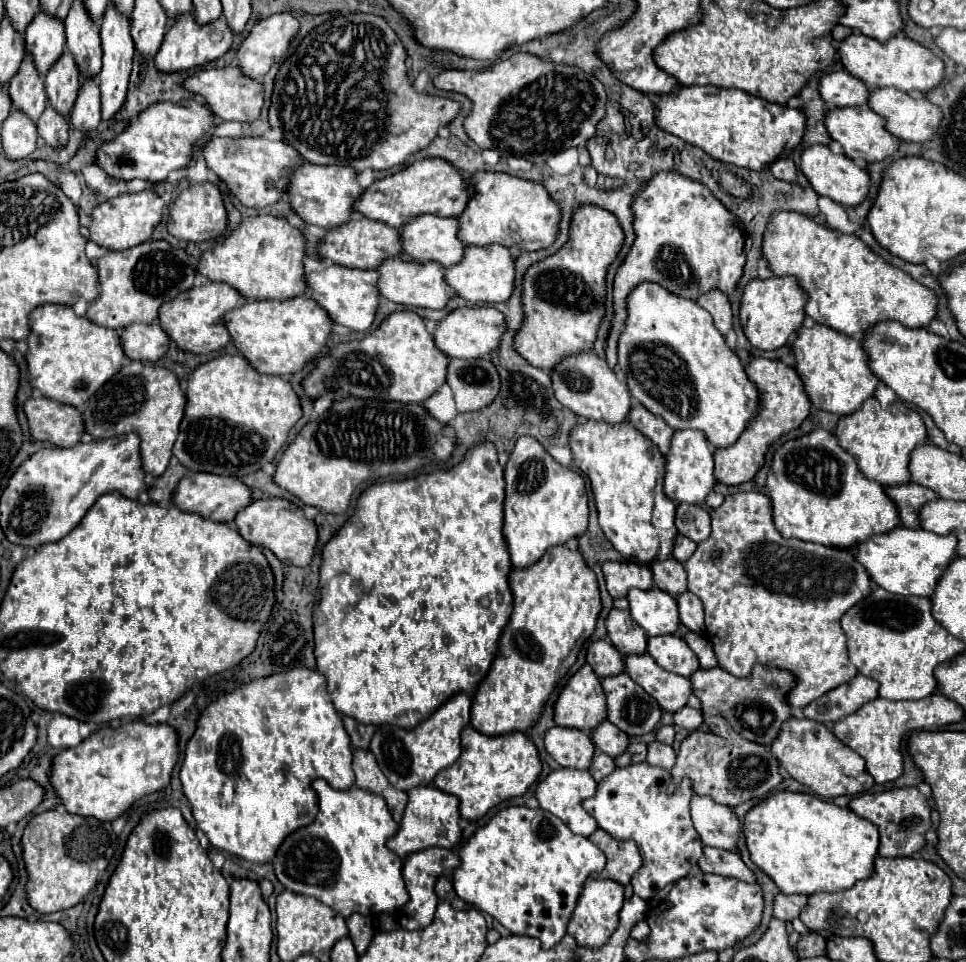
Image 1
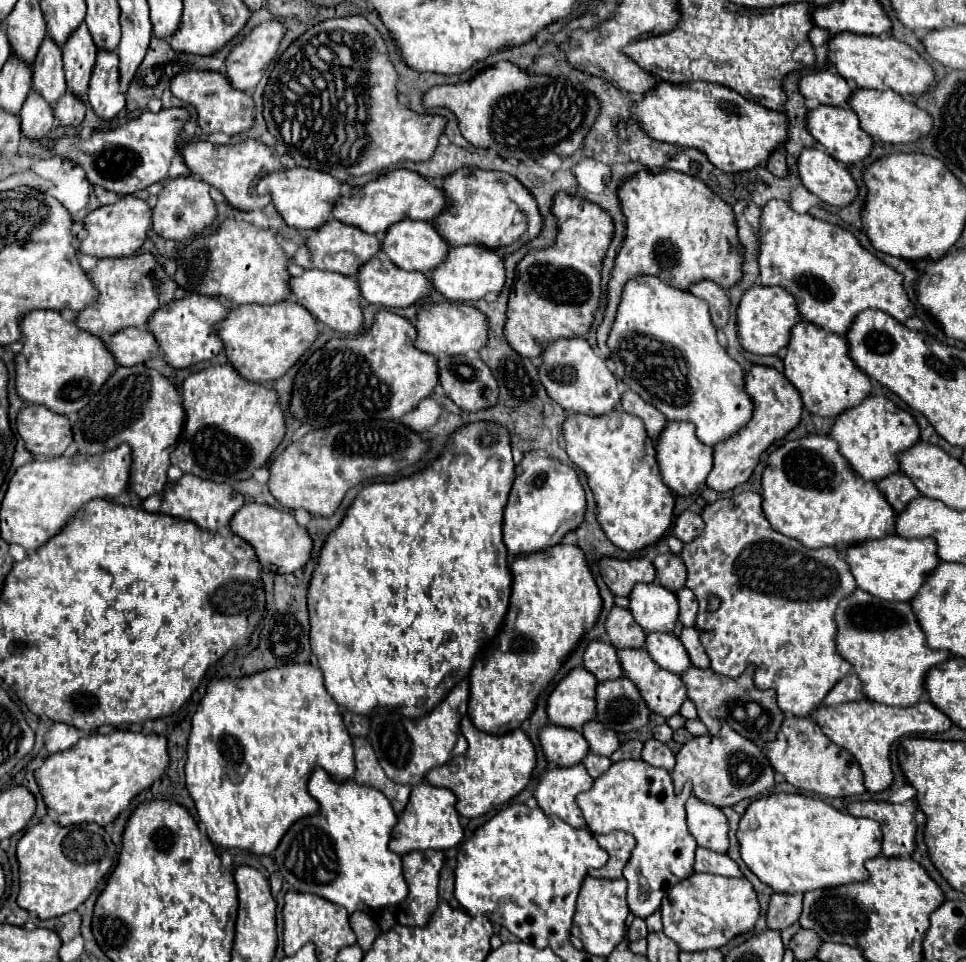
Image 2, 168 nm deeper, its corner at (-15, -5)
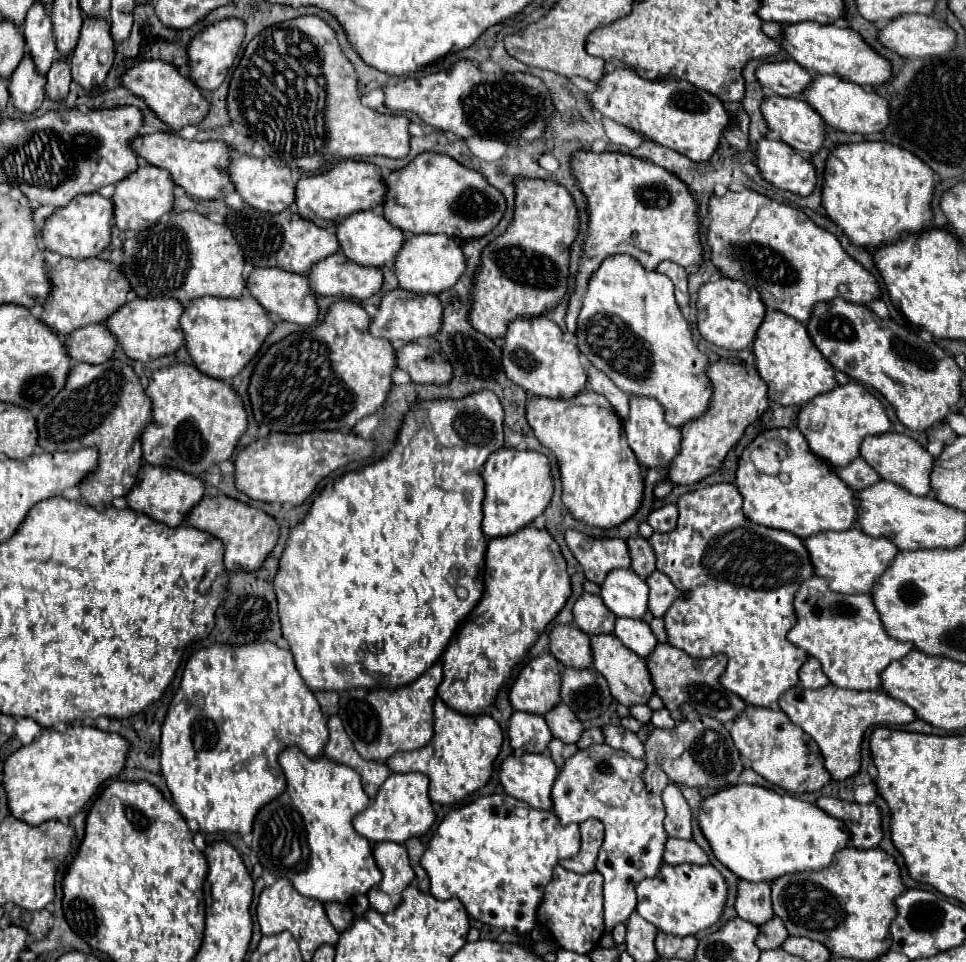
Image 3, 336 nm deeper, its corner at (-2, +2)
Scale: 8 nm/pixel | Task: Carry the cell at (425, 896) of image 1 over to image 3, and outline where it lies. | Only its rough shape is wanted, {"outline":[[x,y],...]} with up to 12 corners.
{"outline":[[373,844],[383,880],[367,892],[387,914],[415,878],[401,844]]}

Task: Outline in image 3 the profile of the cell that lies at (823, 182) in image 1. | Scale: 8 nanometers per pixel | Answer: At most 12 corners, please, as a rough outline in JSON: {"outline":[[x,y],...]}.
{"outline":[[779,140],[757,142],[755,166],[775,188],[809,196],[813,164]]}

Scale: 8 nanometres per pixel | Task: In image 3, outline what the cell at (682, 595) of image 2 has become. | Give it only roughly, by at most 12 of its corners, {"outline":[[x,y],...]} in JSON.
{"outline":[[653,572],[649,586],[649,606],[661,618],[679,592],[661,572]]}

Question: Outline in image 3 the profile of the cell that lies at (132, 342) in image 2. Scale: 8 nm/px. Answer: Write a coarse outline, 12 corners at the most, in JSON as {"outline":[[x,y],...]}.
{"outline":[[103,324],[83,326],[65,340],[69,358],[107,362],[115,336]]}

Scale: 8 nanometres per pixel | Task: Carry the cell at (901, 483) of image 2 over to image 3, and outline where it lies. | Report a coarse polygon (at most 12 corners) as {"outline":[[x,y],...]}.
{"outline":[[861,458],[835,472],[853,490],[881,480]]}

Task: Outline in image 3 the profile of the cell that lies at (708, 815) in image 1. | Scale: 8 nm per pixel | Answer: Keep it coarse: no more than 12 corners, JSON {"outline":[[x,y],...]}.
{"outline":[[675,784],[661,792],[667,836],[691,840],[691,810]]}

